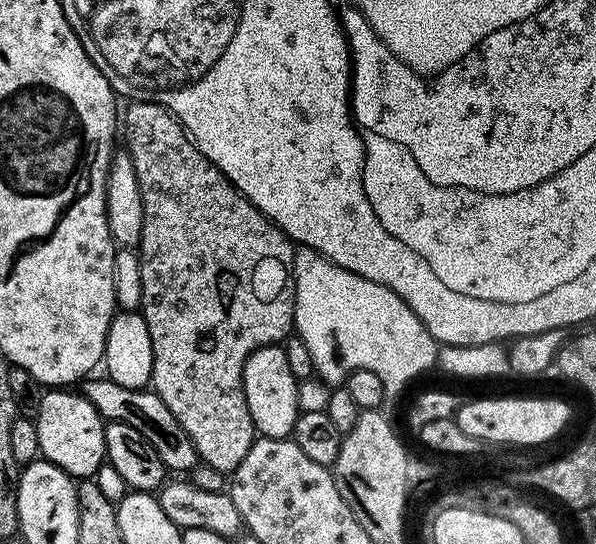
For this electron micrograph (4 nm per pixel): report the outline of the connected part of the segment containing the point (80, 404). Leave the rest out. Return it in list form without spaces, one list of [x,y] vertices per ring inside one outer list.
[[[52,388],[40,398],[40,415],[34,421],[38,428],[38,444],[43,461],[62,468],[74,480],[88,480],[106,462],[104,453],[105,420],[83,393],[72,388]]]

